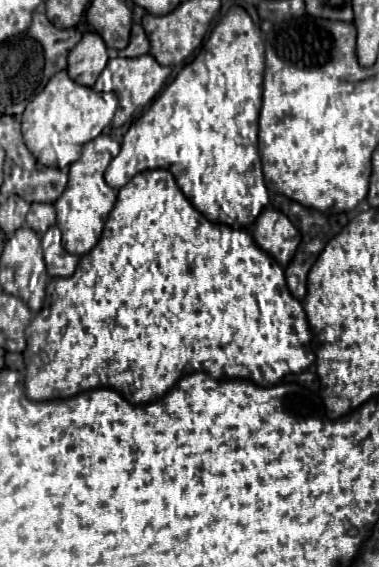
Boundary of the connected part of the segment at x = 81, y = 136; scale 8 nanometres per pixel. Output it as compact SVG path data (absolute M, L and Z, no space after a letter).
M65 70L51 76L49 84L27 104L23 112L23 140L37 162L53 168L67 168L81 158L83 146L97 138L113 120L119 102L113 92L95 92L73 82Z

